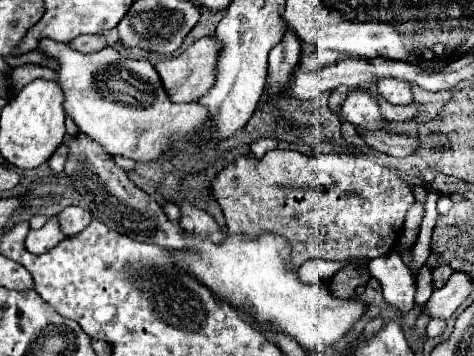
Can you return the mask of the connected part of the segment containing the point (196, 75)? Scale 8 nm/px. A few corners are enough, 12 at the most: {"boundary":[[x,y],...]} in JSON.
{"boundary":[[197,40],[155,68],[173,102],[195,102],[215,84],[221,44]]}

